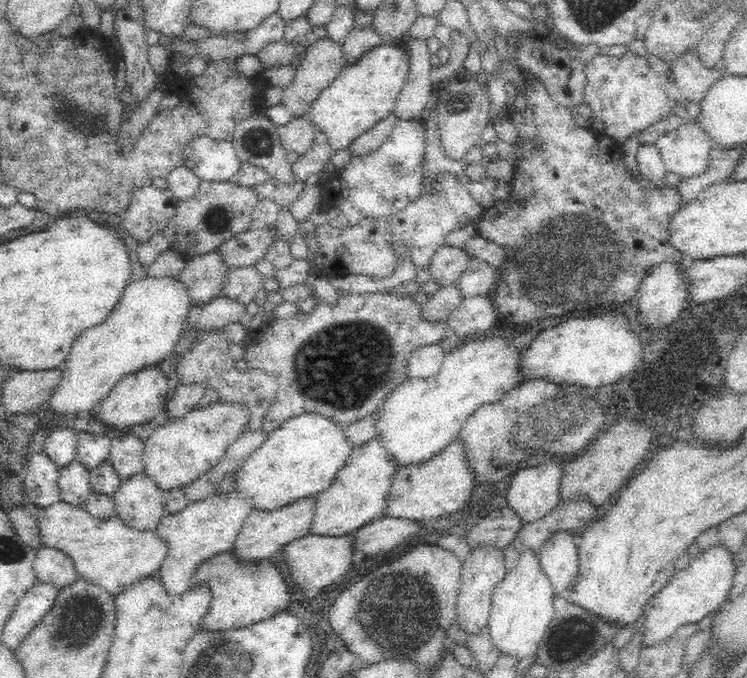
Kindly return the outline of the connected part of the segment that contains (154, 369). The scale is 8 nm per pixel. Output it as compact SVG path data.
M160 365L150 366L115 382L108 396L99 402L94 419L100 422L100 426L118 432L150 422L156 414L164 410L168 396L169 387L163 369Z

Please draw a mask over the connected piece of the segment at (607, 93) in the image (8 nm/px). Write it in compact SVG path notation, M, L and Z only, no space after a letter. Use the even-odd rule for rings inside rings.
M628 51L622 57L610 55L596 55L589 59L588 64L583 66L583 83L581 84L581 102L590 110L590 122L601 124L602 133L612 139L616 144L624 144L630 138L634 138L642 129L657 121L664 113L672 111L673 106L683 106L688 98L698 101L705 90L720 77L719 70L706 70L693 56L693 51L686 52L676 65L670 64L673 72L670 79L658 75L650 69L646 61L640 56Z

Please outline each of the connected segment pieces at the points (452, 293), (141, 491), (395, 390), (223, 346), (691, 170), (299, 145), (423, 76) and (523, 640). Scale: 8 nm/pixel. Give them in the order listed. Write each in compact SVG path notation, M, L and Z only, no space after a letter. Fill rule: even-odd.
M456 284L438 290L434 295L427 297L421 305L420 318L430 324L446 322L446 318L460 304L460 295Z
M140 472L130 480L121 482L113 500L116 517L129 530L153 532L166 516L163 507L165 492L154 486L149 478Z
M486 340L486 342L470 342L463 347L445 353L444 360L436 374L426 378L411 378L388 389L380 399L373 417L373 436L381 446L383 455L395 468L404 466L420 466L440 454L455 440L460 427L481 404L498 400L507 390L520 383L518 374L519 351L502 340Z
M212 332L202 336L199 346L190 354L184 356L184 360L176 365L177 380L179 385L192 386L197 384L205 391L216 390L217 404L238 406L245 421L239 426L239 434L256 432L261 428L261 422L274 400L278 383L275 376L263 370L238 370L228 352L229 338L226 333Z
M691 121L660 133L652 145L665 172L680 177L700 174L713 154L707 136L701 134L699 128Z
M306 118L292 119L286 124L275 126L276 134L281 142L281 147L290 156L304 154L310 148L312 131Z
M410 40L406 52L410 60L410 74L391 112L396 123L422 120L435 100L432 94L434 83L429 79L431 52L425 40Z
M532 547L525 548L516 564L509 568L492 593L492 610L488 627L492 641L502 653L516 653L521 659L536 654L555 617L554 600L558 594L552 585L552 579L542 569L539 552Z

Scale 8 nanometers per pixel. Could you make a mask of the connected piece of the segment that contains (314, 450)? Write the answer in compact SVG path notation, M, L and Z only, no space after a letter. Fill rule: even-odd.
M304 413L271 430L256 450L253 450L234 470L232 482L234 492L240 500L247 500L249 506L257 510L274 512L306 498L313 498L323 492L343 467L348 453L352 450L344 441L340 428L329 423L327 418Z

